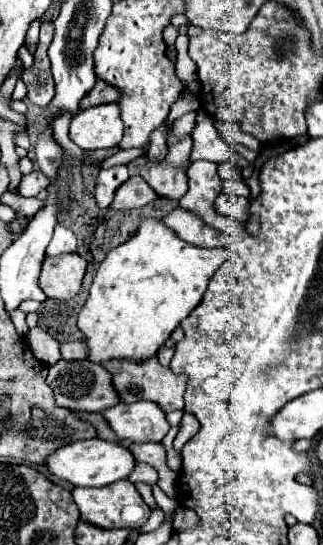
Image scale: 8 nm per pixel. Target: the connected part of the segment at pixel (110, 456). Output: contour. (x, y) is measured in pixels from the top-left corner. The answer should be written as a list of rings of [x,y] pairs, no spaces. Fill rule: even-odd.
[[[103,438],[79,440],[73,444],[67,444],[65,448],[53,452],[53,456],[47,456],[47,460],[45,460],[47,468],[55,476],[67,480],[73,486],[107,486],[117,480],[125,480],[133,472],[135,462],[137,460],[135,460],[133,452],[125,444],[103,440]]]

